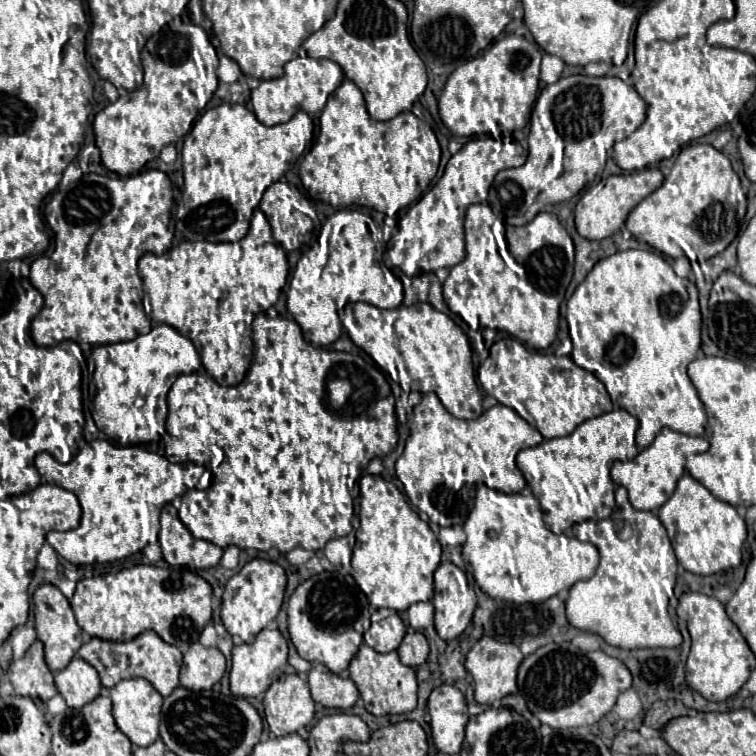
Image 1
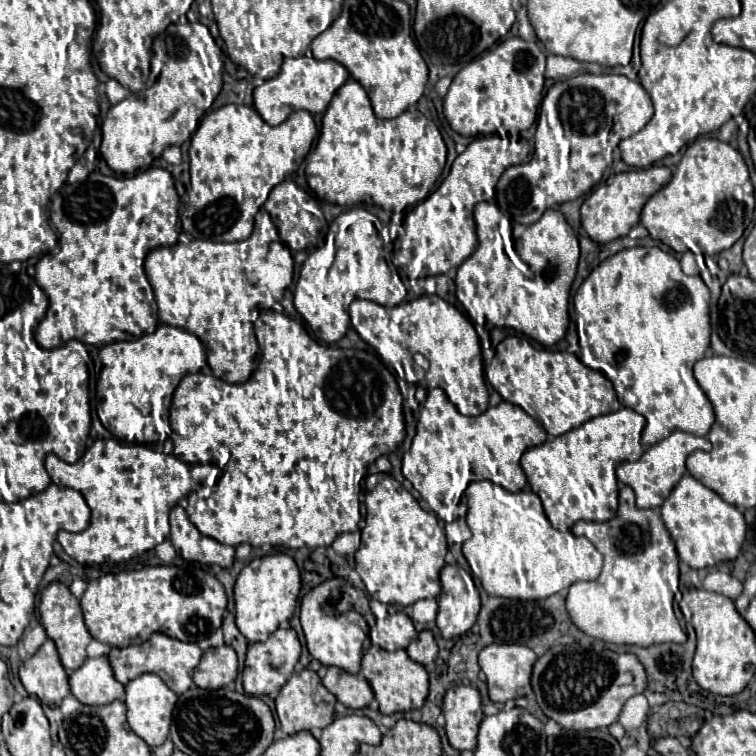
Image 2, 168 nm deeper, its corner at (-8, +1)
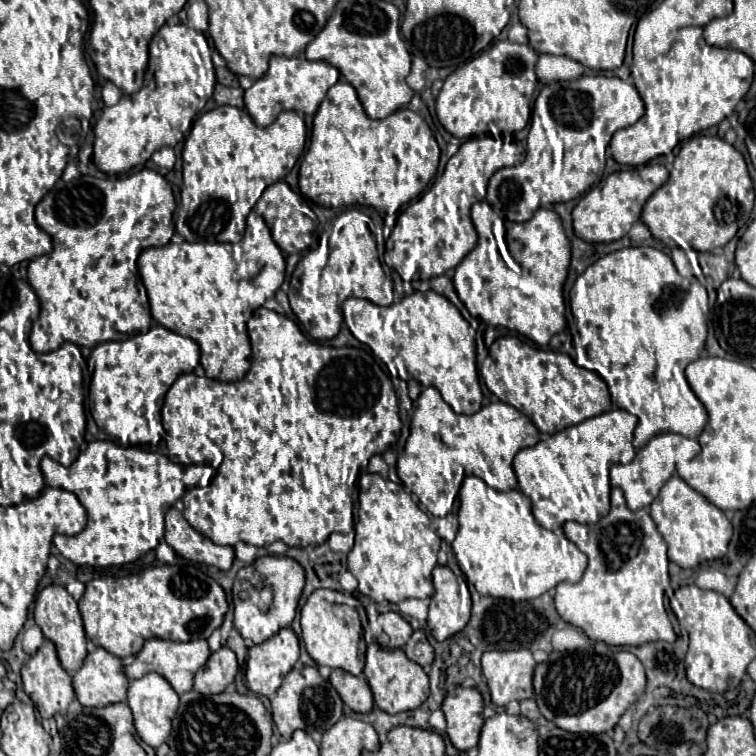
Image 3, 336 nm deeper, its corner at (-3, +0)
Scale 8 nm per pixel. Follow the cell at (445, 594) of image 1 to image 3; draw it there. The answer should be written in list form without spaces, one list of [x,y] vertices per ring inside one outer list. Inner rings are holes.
[[[437,565],[433,569],[435,593],[429,603],[427,625],[437,641],[453,637],[469,623],[472,600],[465,580],[448,566]]]

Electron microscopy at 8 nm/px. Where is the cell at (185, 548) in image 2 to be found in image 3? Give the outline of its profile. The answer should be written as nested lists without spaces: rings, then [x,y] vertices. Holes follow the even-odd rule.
[[[171,507],[165,515],[165,541],[185,559],[213,565],[217,569],[231,569],[235,553],[233,547],[223,547],[195,531],[183,517],[183,513]]]

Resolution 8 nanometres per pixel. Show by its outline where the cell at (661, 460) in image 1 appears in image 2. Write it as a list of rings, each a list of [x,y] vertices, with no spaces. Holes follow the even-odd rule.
[[[672,432],[668,438],[664,438],[662,442],[650,446],[640,460],[632,462],[622,462],[616,468],[616,476],[622,484],[630,486],[636,494],[636,506],[638,508],[658,508],[662,506],[662,502],[670,496],[670,492],[674,490],[674,486],[680,482],[680,478],[686,474],[686,458],[688,458],[688,448],[686,444],[690,444],[694,436],[688,432]]]

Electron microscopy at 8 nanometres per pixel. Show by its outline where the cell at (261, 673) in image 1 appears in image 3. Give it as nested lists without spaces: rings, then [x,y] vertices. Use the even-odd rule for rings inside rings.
[[[281,629],[275,637],[265,643],[253,645],[247,653],[247,687],[257,693],[271,697],[283,677],[293,669],[299,659],[299,639],[291,629]]]

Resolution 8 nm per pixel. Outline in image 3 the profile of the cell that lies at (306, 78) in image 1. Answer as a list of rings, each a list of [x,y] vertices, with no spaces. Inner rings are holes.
[[[271,57],[267,73],[245,91],[245,109],[259,127],[267,127],[281,111],[297,111],[313,115],[323,101],[327,89],[339,81],[339,71],[325,61],[307,61],[301,57]]]

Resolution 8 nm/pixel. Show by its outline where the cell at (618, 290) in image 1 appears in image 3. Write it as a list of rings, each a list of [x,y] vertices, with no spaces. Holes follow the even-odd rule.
[[[625,247],[601,257],[585,269],[569,293],[569,303],[576,325],[574,361],[579,367],[599,373],[609,387],[613,405],[639,419],[633,447],[641,449],[659,433],[679,433],[697,439],[707,423],[707,411],[691,391],[685,379],[685,367],[699,359],[707,339],[710,308],[707,291],[700,282],[693,276],[683,277],[677,273],[671,253],[653,247]],[[597,361],[601,363],[601,371],[597,369]],[[655,375],[661,375],[661,385],[655,381]]]

